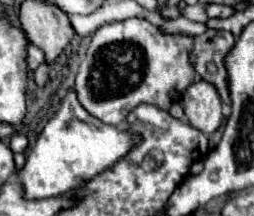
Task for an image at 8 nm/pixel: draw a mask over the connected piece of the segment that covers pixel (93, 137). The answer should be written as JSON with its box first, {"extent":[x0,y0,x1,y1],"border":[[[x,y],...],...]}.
{"extent":[16,90,138,200],"border":[[[68,90],[62,100],[62,106],[44,126],[36,144],[30,148],[26,164],[16,172],[18,184],[24,188],[24,198],[42,200],[70,192],[72,188],[76,188],[76,184],[84,184],[84,180],[90,180],[104,168],[110,168],[138,140],[138,136],[124,132],[120,126],[108,126],[90,116],[80,106],[76,92]]]}

